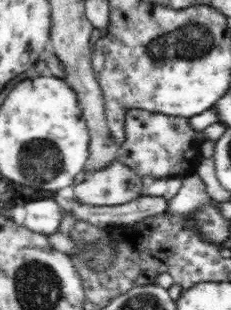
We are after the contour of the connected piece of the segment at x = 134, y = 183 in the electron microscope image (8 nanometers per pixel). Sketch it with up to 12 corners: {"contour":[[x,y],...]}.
{"contour":[[116,160],[73,188],[83,203],[142,195],[140,175]]}

